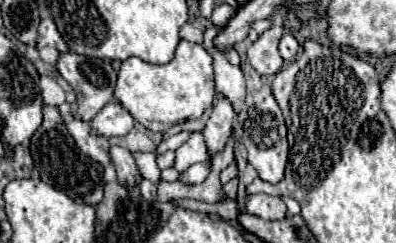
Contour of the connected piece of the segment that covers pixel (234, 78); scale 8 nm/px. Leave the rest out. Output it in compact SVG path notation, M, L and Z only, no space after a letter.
M208 27L208 29L204 31L202 45L204 45L204 49L214 57L216 91L224 93L224 95L232 101L234 111L236 115L238 115L245 105L246 81L244 81L242 69L230 65L228 59L226 59L226 51L222 51L222 49L218 49L218 47L214 45L214 39L216 39L218 33L222 33L220 27Z

